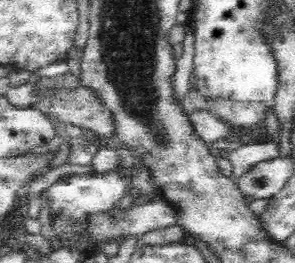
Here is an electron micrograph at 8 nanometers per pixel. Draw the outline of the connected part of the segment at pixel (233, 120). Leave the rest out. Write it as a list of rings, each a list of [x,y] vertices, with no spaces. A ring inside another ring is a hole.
[[[219,98],[206,99],[206,101],[208,113],[219,122],[229,124],[231,127],[243,126],[251,128],[251,126],[263,122],[267,116],[269,106],[272,106],[272,103]]]

